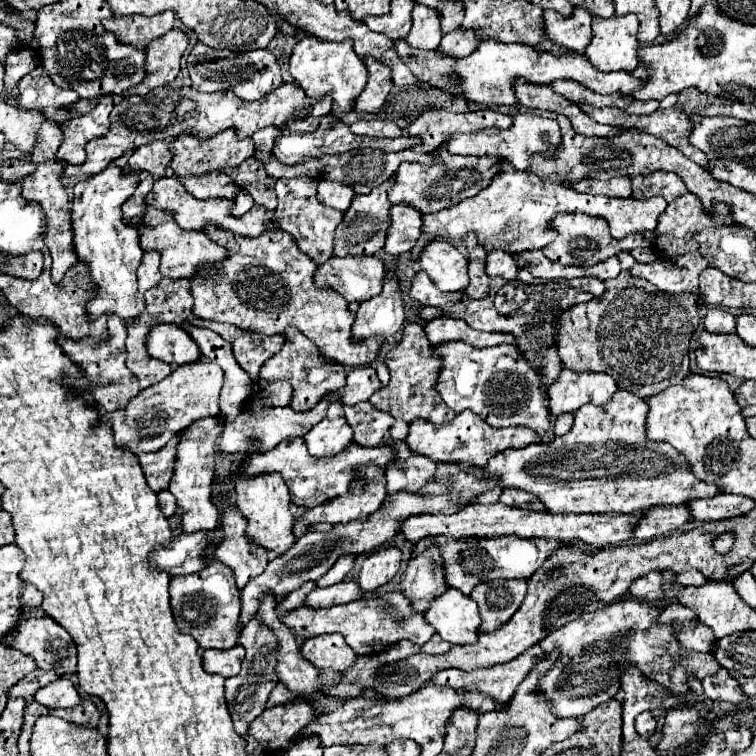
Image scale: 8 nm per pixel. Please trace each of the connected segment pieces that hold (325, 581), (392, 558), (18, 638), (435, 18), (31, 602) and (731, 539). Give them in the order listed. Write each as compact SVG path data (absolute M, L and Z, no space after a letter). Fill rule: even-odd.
M341 553L339 559L335 561L335 565L317 581L317 585L320 588L325 588L327 585L343 581L351 573L351 569L355 567L355 559L357 559L357 555L353 555L353 553Z
M381 547L365 557L361 573L359 573L359 585L363 591L379 589L381 585L389 583L393 575L399 571L401 565L401 551L399 547Z
M35 617L35 619L21 619L15 629L1 639L5 645L13 645L15 649L23 651L25 655L31 655L37 663L37 667L45 671L59 671L63 677L69 677L77 669L77 645L69 637L69 633L57 625L51 617Z
M425 5L413 9L413 29L407 35L407 43L415 49L437 49L441 41L441 13Z
M27 583L25 589L23 589L23 595L21 595L23 607L39 607L41 601L43 601L43 595L41 595L33 585Z
M725 531L725 533L721 533L721 535L713 541L713 547L715 547L717 553L725 555L725 553L731 551L733 543L735 543L735 533L733 533L733 531Z

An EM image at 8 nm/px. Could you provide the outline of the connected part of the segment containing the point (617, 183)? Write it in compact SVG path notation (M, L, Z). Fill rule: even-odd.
M613 177L609 181L579 181L573 183L575 191L591 193L591 195L609 195L609 197L631 197L631 179L629 177Z

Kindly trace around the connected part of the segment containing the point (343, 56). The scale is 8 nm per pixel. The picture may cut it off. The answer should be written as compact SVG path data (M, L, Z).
M301 37L293 47L289 57L289 73L295 83L309 97L331 95L333 99L333 115L341 115L353 109L353 99L363 91L367 83L367 69L363 59L353 51L353 41L323 41L317 37Z

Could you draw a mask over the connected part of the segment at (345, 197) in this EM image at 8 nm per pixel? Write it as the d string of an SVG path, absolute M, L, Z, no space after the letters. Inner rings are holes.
M319 181L317 197L327 207L347 211L351 201L353 201L353 195L355 195L353 189L349 189L347 185L341 185L337 181Z

